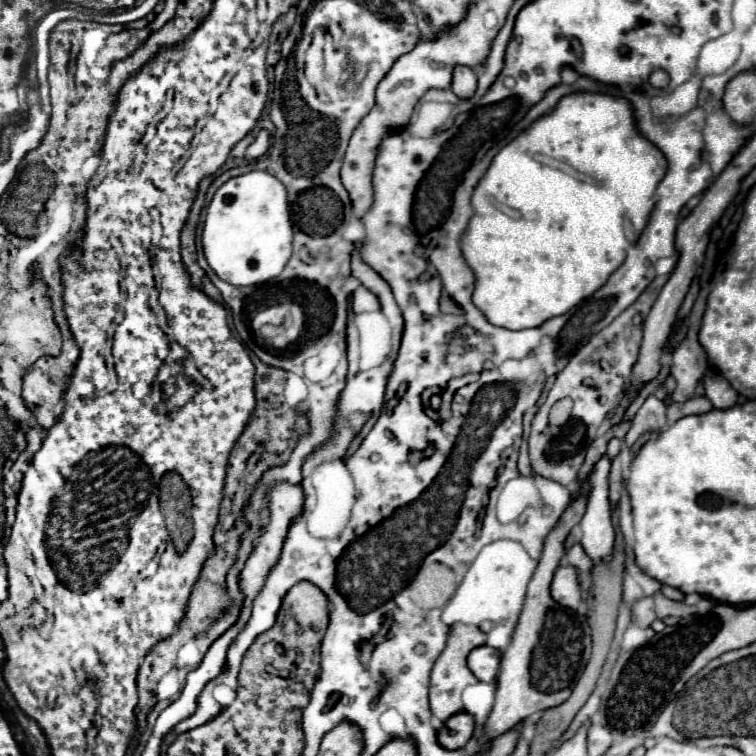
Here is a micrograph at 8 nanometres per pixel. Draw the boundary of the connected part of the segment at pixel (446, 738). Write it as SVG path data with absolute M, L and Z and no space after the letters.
M468 712L454 714L444 724L444 730L438 730L438 742L446 750L458 750L468 744L474 734L474 716Z

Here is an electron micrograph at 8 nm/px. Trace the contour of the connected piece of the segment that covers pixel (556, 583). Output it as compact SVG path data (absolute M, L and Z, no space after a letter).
M560 566L554 574L550 590L552 590L552 598L560 606L576 610L580 606L580 600L582 600L582 588L580 588L580 582L578 582L576 568Z

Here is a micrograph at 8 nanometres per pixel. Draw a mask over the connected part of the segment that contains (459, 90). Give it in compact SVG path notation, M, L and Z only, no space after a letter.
M458 66L454 70L454 78L452 78L452 92L462 98L462 100L468 100L474 96L476 92L476 86L478 86L478 78L474 74L472 68L466 68L466 66Z

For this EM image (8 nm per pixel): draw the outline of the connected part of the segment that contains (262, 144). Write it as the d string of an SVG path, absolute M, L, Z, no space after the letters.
M262 130L262 132L258 134L258 138L248 146L248 150L246 150L246 160L258 160L260 156L264 156L264 154L268 152L268 148L270 148L268 138L270 138L270 132L268 132L268 130Z

